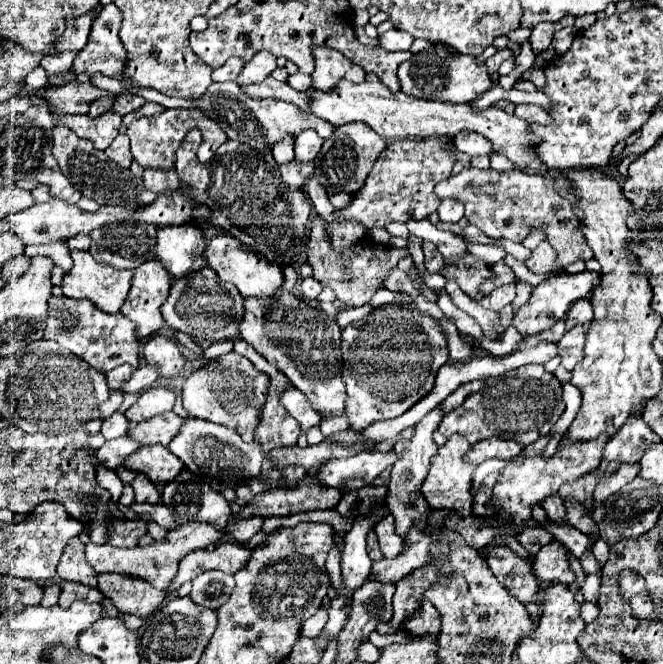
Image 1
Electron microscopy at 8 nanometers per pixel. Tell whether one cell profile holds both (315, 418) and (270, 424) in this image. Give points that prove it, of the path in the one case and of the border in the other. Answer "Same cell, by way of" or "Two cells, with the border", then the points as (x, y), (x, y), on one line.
Two cells, with the border (291, 383), (280, 394), (279, 399), (284, 408), (300, 423), (301, 429), (304, 432)

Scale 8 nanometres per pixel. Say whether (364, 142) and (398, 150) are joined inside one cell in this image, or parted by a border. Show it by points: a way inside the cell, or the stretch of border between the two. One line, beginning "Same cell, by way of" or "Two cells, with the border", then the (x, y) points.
Two cells, with the border (351, 195), (359, 191), (364, 185), (368, 174), (372, 171), (378, 156), (380, 156), (380, 152), (384, 151), (388, 142)

